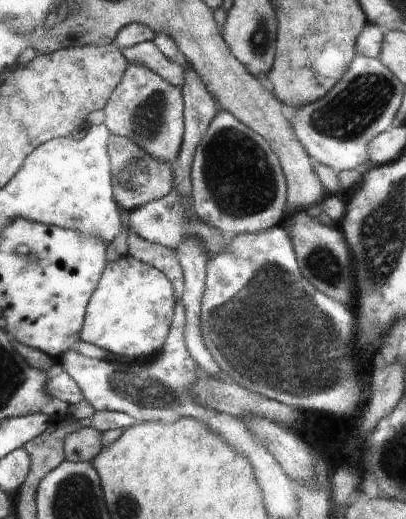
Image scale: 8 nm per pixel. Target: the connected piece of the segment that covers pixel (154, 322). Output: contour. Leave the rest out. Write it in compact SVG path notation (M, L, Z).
M130 253L109 263L105 269L98 290L94 293L89 304L89 312L85 320L82 333L83 340L105 348L120 356L129 356L133 359L143 359L157 355L169 339L177 310L177 292L170 277L162 269L138 260Z

